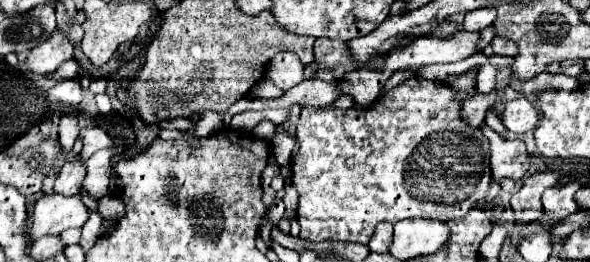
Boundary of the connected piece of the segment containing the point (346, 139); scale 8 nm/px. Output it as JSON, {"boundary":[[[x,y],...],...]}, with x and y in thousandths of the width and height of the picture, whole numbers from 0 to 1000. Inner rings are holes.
{"boundary":[[[703,298],[693,313],[683,313],[680,328],[646,359],[629,405],[622,412],[595,412],[595,420],[581,420],[571,405],[551,405],[551,412],[537,412],[537,405],[514,405],[510,420],[510,450],[503,473],[503,542],[507,542],[507,580],[503,595],[497,595],[493,611],[493,641],[497,641],[497,710],[507,733],[507,802],[503,802],[503,840],[510,855],[510,908],[531,916],[531,924],[544,924],[544,916],[588,916],[588,924],[612,924],[622,931],[632,901],[632,878],[642,847],[663,847],[669,855],[673,840],[683,832],[700,832],[703,824],[703,779],[714,771],[731,771],[731,779],[747,779],[751,802],[758,809],[751,824],[788,824],[798,794],[805,794],[829,733],[832,718],[832,634],[829,634],[829,534],[819,519],[815,489],[798,496],[798,481],[785,458],[781,443],[781,405],[785,389],[798,374],[795,351],[781,351],[781,344],[768,344],[764,328],[751,321],[751,313],[737,313],[737,305],[717,305],[717,298]]]}

